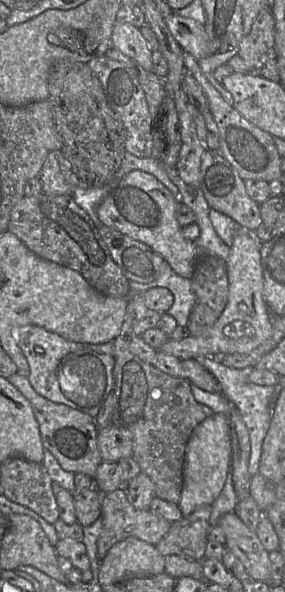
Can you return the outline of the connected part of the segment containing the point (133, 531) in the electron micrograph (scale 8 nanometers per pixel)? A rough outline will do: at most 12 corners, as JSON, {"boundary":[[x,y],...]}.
{"boundary":[[126,490],[102,496],[101,561],[113,545],[136,537],[156,546],[172,524],[136,509]]}

